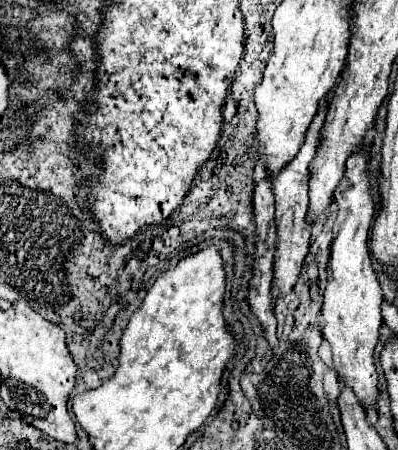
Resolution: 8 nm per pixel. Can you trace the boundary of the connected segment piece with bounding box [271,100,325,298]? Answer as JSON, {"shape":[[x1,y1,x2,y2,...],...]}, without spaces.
{"shape":[[325,100,319,106,319,112,315,116,315,120,311,122,305,142,299,150,299,154,295,156,295,160,291,164,287,164,283,168,283,172,273,180,273,194,275,194,275,224,277,224,277,248,275,248,275,264,273,264,273,280,271,280,271,292,273,298,277,296,285,296,291,292,291,288,295,286,299,272,303,268,303,260,307,256,309,250,309,236,311,236,311,228,305,222,305,214,309,208,309,174,307,174,307,166,311,164,311,160,315,158,315,150,319,144,319,128,323,126,325,120]]}

